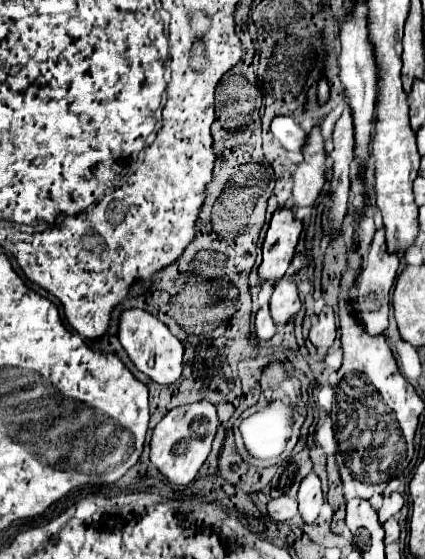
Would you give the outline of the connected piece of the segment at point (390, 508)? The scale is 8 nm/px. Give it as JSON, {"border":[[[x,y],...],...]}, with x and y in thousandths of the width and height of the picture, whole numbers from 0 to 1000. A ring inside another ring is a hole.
{"border":[[[922,880],[922,884],[904,887],[904,902],[899,902],[899,909],[889,912],[894,934],[908,934],[908,930],[922,927],[927,919],[936,919],[936,916],[946,912],[946,905],[951,905],[951,891],[946,891],[936,880]]]}

